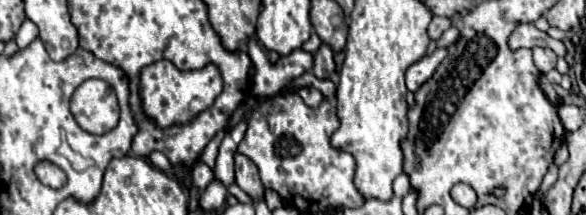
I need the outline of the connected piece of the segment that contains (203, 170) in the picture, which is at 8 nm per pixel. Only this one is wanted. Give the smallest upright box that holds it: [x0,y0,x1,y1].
[191,164,213,190]

